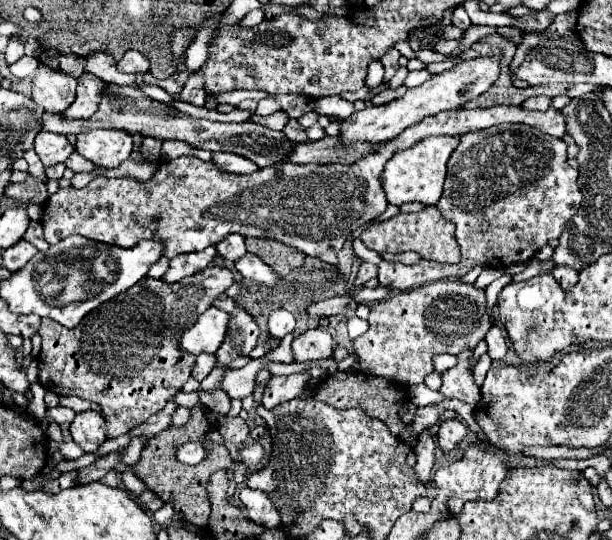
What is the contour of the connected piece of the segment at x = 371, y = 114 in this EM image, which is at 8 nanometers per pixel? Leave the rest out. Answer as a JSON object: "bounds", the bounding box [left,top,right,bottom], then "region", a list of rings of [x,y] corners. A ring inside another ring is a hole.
{"bounds":[339,57,499,145],"region":[[[479,57],[479,59],[473,59],[473,61],[463,61],[457,67],[453,67],[451,71],[433,75],[423,85],[407,89],[407,93],[403,97],[399,97],[391,103],[385,103],[385,105],[379,105],[379,107],[375,107],[375,105],[365,107],[363,111],[353,113],[347,119],[343,119],[341,129],[339,129],[341,143],[343,145],[353,145],[357,141],[367,141],[367,143],[377,145],[377,143],[391,141],[401,131],[419,123],[427,115],[435,115],[439,111],[449,111],[449,109],[459,109],[467,101],[477,99],[483,91],[487,91],[495,83],[497,77],[499,77],[499,57],[493,57],[493,59]]]}

